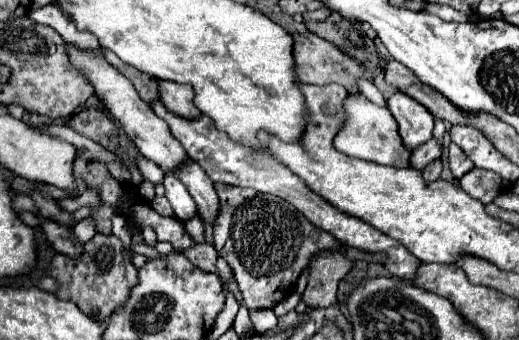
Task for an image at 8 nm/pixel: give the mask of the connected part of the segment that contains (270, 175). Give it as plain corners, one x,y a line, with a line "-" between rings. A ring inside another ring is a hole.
162,102
152,104
152,110
168,122
172,136
184,146
188,156
208,172
212,182
224,182
230,186
246,186
246,188
254,188
254,190
264,192
264,194
274,194
278,198
290,202
292,206
296,206
296,210
300,210
312,224
316,224
316,228
330,232
338,242
342,242
342,246
358,248
358,250
368,252
368,254
378,254
378,252
386,254
384,266
392,276
398,276
398,278
408,280
408,282
416,278
416,270
422,262
416,260
416,256
412,256
400,242
396,242
388,234
382,234
380,230
372,228
370,224
366,224
366,222
362,222
346,212
340,212
330,202
322,200
322,196
314,194
306,186
306,182
302,182
298,176
294,176
294,172
288,170
284,164
276,162
268,152
250,152
242,144
230,140
226,132
220,132
208,116
200,116
198,120
184,120
184,118
178,118
172,112
168,112
162,106

